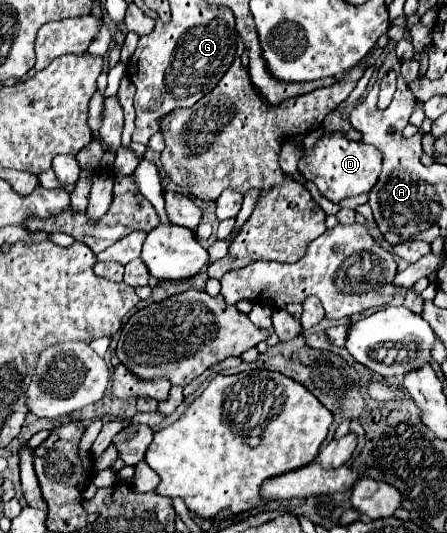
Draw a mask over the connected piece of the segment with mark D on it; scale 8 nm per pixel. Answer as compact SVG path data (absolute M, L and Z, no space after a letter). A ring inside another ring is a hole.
M343 133L323 135L319 139L315 151L301 159L299 173L305 179L313 181L319 187L321 195L325 195L325 183L329 183L327 197L333 203L339 203L341 199L351 197L351 195L363 195L363 193L369 195L371 193L371 189L375 187L379 173L381 173L381 153L373 145L363 145L357 141L345 139Z

